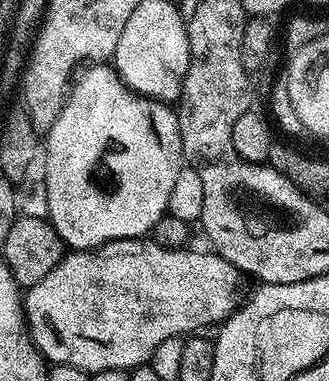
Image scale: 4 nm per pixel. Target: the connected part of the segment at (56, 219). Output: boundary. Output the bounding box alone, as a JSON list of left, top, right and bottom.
[43,64,183,250]

